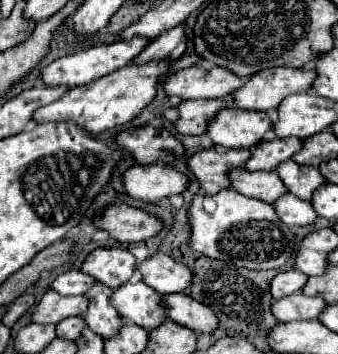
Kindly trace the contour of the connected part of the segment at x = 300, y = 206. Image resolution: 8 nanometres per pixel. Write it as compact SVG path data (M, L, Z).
M284 194L276 202L272 202L278 218L286 226L308 226L316 220L316 212L310 202L294 198L294 194Z

